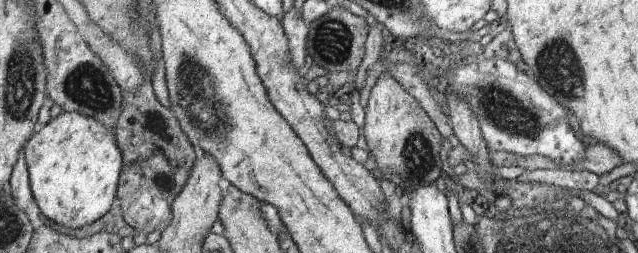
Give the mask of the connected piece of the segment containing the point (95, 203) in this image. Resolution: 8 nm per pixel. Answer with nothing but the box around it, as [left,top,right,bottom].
[24,112,122,228]

